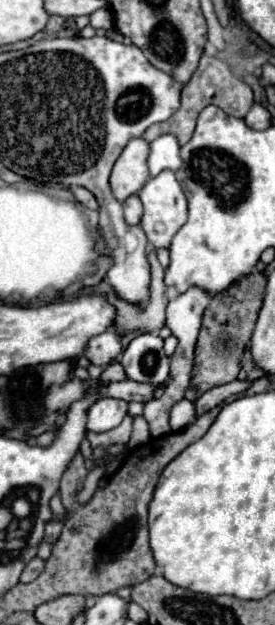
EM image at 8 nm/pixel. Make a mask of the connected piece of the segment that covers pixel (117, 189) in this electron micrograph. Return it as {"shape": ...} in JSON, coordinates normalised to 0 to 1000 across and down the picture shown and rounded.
{"shape":[[[491,221],[455,234],[440,250],[425,253],[396,294],[411,314],[433,323],[455,323],[469,314],[498,310],[542,288],[535,246],[542,246],[542,227],[527,227],[520,221]]]}

